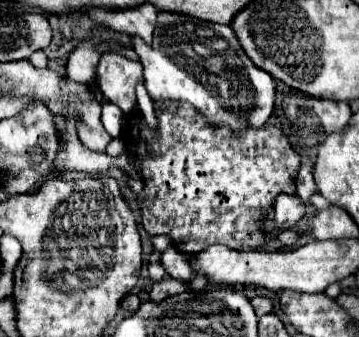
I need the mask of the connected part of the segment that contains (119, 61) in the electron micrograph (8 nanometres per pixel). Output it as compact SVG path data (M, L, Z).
M109 54L101 58L95 80L103 96L119 106L125 116L131 116L137 112L137 100L135 100L135 86L143 80L143 66L139 62L133 62L121 54Z

